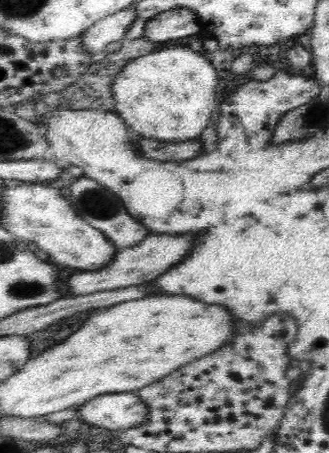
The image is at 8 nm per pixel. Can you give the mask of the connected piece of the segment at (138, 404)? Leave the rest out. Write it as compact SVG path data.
M137 392L109 393L90 399L78 408L76 418L90 426L125 430L147 422L148 408Z

